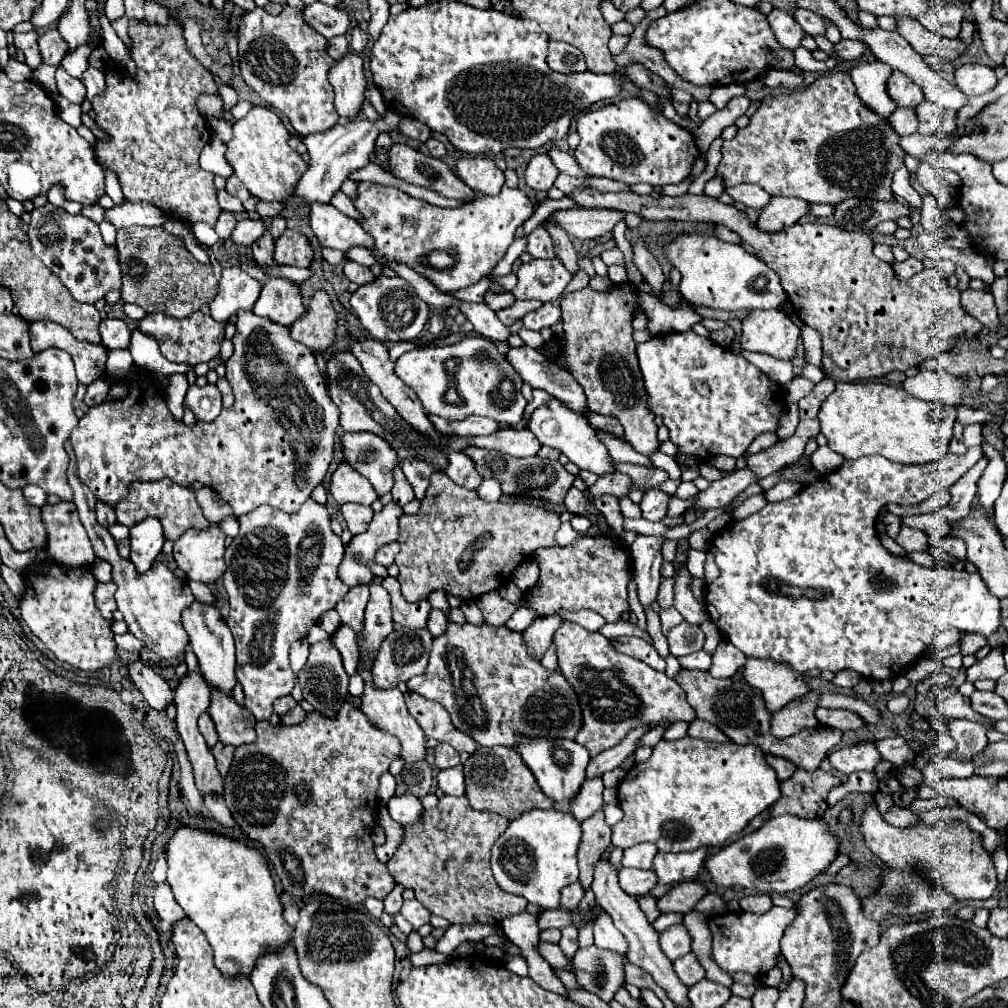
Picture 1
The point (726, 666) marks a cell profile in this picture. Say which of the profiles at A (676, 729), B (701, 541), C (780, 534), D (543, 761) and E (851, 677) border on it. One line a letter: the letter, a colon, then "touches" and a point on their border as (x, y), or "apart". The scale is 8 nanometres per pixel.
A: apart
B: apart
C: touches (735, 646)
D: apart
E: apart

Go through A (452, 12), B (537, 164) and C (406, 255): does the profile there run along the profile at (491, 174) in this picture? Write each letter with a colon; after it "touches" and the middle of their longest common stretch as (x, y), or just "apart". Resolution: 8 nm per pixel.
A: touches (475, 155)
B: apart
C: touches (492, 195)

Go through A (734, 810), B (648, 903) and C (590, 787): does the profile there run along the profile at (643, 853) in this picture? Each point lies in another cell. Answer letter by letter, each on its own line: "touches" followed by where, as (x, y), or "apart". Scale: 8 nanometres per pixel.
A: touches (644, 842)
B: apart
C: apart

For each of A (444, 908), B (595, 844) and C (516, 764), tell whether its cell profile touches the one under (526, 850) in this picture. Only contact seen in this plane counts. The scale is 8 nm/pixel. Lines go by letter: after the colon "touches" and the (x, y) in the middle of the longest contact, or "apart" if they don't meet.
A: touches (493, 873)
B: touches (577, 849)
C: touches (530, 810)

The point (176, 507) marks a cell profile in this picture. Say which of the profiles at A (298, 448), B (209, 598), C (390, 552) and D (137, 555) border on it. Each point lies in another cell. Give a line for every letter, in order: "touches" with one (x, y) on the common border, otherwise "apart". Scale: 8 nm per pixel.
A: touches (151, 481)
B: apart
C: apart
D: touches (157, 520)

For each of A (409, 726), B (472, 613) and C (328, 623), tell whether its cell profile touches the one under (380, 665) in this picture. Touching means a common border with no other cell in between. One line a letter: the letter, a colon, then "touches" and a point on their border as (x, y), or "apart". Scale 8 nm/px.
A: touches (372, 680)
B: apart
C: apart

